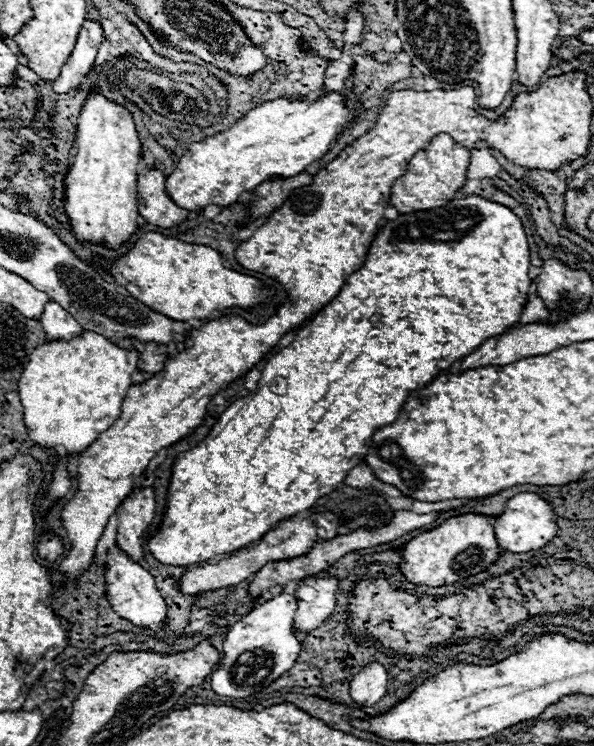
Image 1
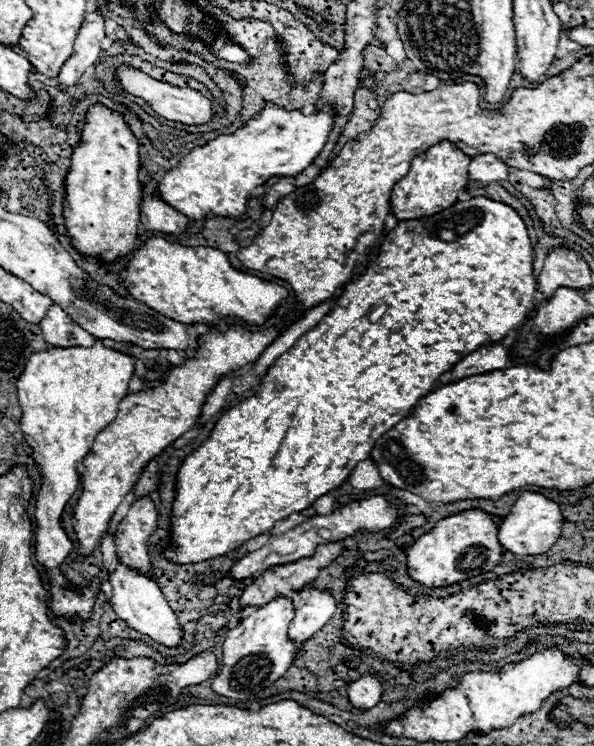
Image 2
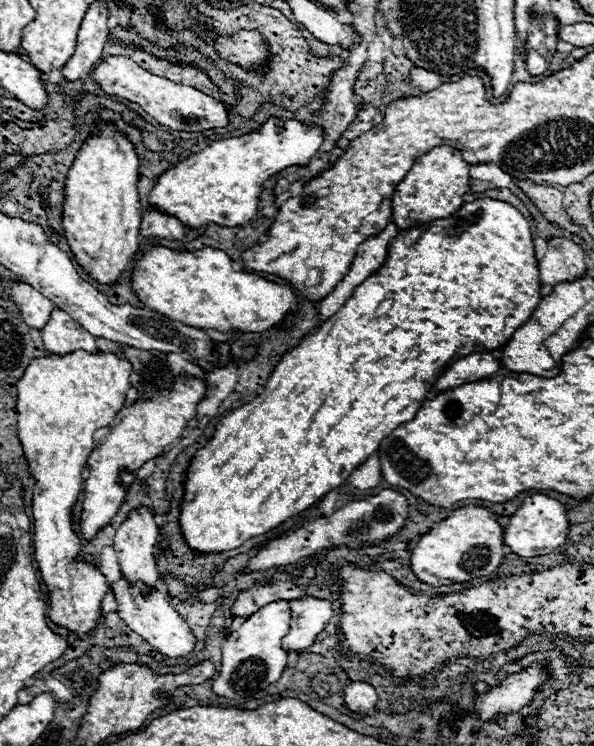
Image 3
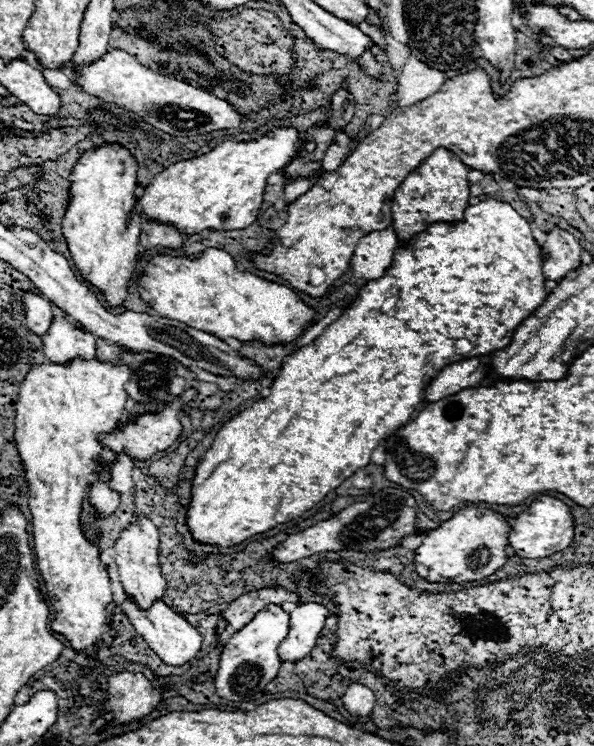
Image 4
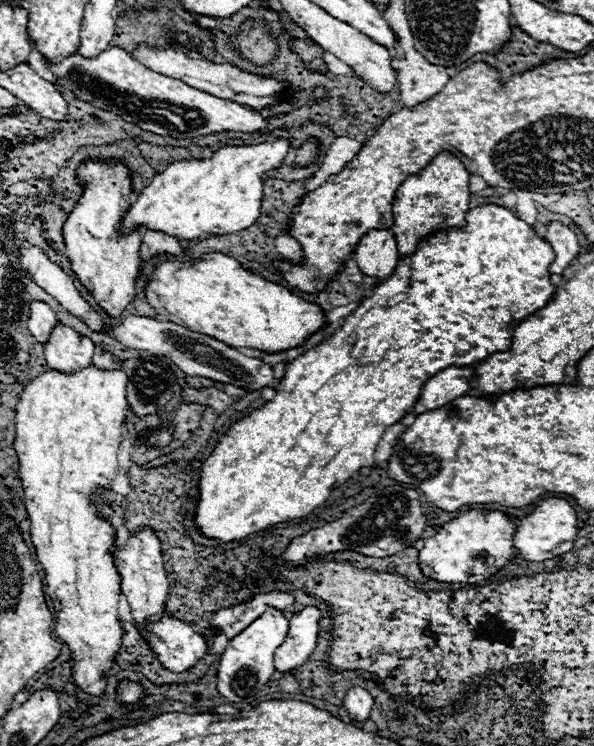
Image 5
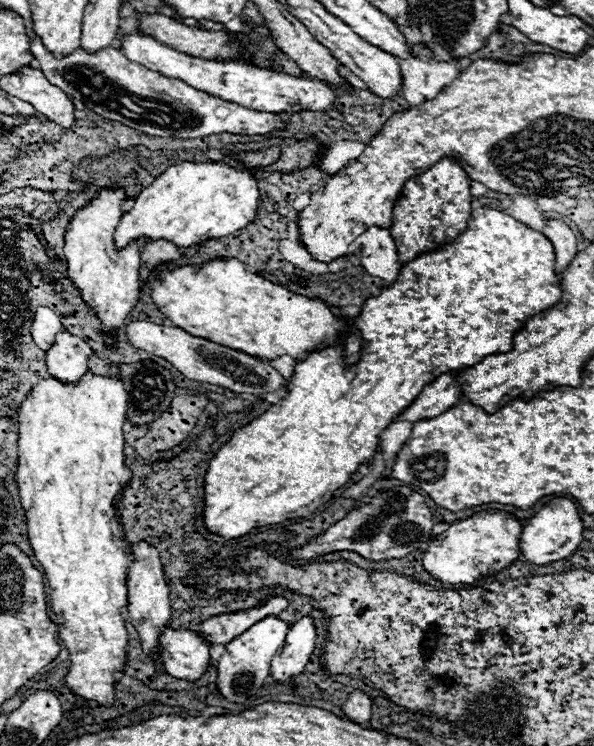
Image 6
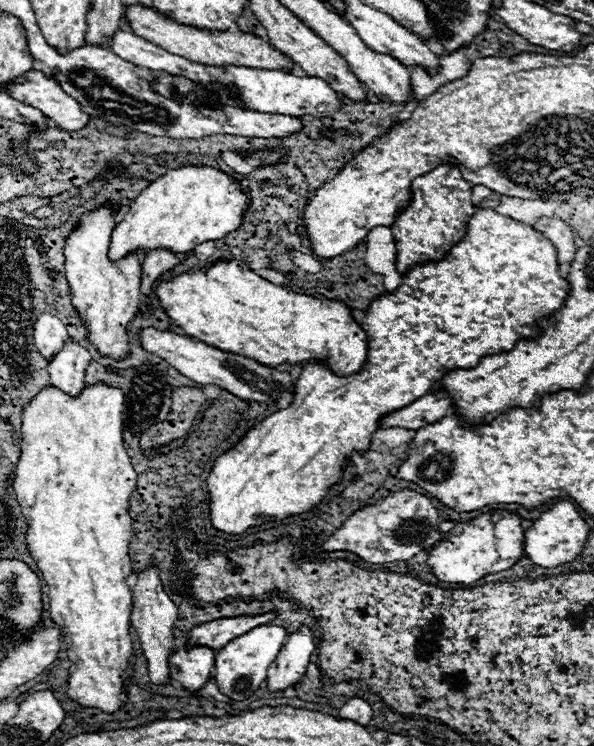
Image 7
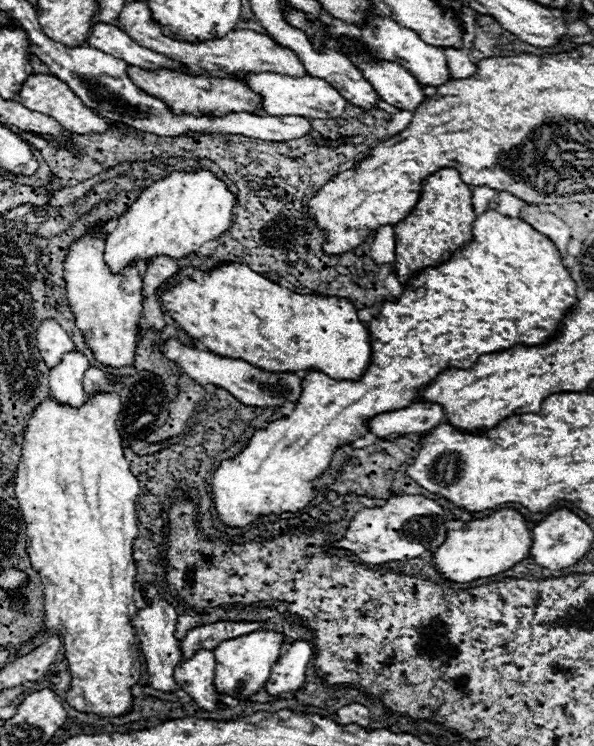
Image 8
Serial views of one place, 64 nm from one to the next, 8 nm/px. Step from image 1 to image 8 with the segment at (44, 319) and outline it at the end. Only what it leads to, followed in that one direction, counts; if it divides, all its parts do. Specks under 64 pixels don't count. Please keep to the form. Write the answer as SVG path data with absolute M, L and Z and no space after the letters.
M78 350L66 354L62 362L50 370L52 398L58 398L60 404L68 404L70 408L80 408L80 404L84 404L86 400L82 376L88 370L88 366L88 358Z

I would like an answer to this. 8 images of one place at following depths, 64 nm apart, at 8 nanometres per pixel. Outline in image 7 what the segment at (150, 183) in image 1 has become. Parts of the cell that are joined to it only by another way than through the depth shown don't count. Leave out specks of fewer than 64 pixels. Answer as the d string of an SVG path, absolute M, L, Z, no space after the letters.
M110 206L84 214L76 230L66 240L64 276L72 292L72 306L76 308L84 328L88 330L88 340L102 356L108 356L120 362L130 354L128 324L142 308L140 276L144 274L142 284L150 290L154 282L162 274L178 266L180 260L176 258L176 254L168 250L152 250L144 256L142 268L136 254L130 254L124 260L114 264L108 260L108 244L110 244L112 230L114 230L114 210L110 210Z

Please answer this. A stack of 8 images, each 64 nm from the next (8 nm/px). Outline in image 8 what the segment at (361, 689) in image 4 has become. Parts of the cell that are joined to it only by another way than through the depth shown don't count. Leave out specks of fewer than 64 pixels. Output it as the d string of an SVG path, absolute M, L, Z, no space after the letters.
M356 702L340 708L336 712L336 716L338 716L336 718L338 724L358 724L362 728L366 728L370 724L370 710L362 704L356 704Z

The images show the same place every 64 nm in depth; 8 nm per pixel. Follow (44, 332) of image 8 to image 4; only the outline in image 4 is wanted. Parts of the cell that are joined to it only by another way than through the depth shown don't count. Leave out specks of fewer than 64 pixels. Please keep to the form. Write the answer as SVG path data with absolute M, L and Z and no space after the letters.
M26 294L24 306L26 306L26 326L36 336L44 336L44 332L48 332L52 320L54 320L56 308L52 306L52 302L48 302L46 298L36 296L36 294Z

